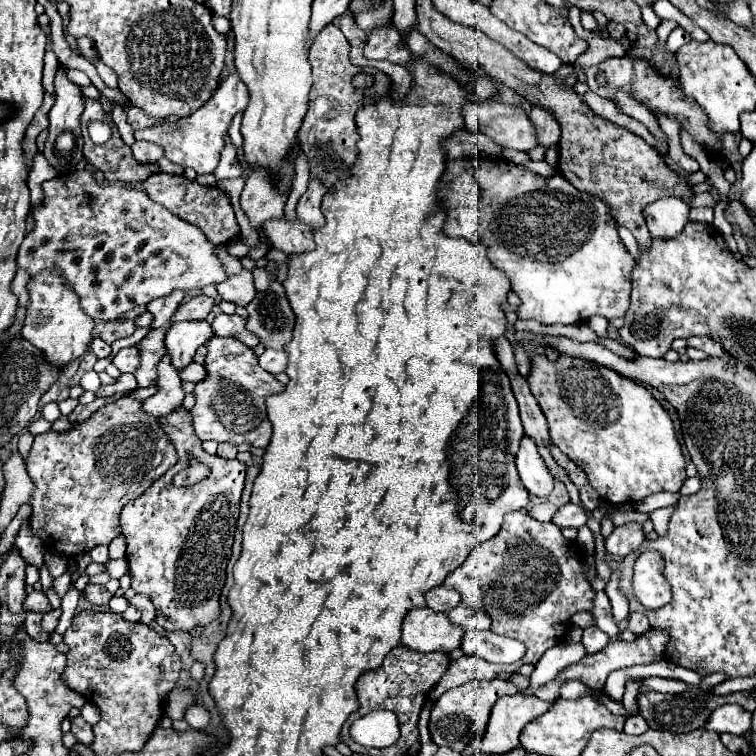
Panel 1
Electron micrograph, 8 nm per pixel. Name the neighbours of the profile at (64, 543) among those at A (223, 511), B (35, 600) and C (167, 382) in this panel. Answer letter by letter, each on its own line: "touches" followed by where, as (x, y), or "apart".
A: touches (157, 478)
B: apart
C: touches (148, 412)

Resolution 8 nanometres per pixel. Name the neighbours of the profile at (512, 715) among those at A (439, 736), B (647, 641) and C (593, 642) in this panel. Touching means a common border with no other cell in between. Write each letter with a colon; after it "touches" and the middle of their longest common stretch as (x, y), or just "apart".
A: touches (489, 718)
B: touches (543, 699)
C: apart

